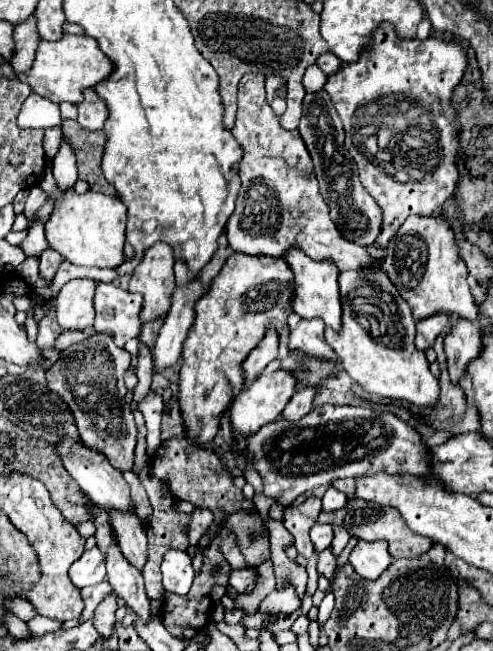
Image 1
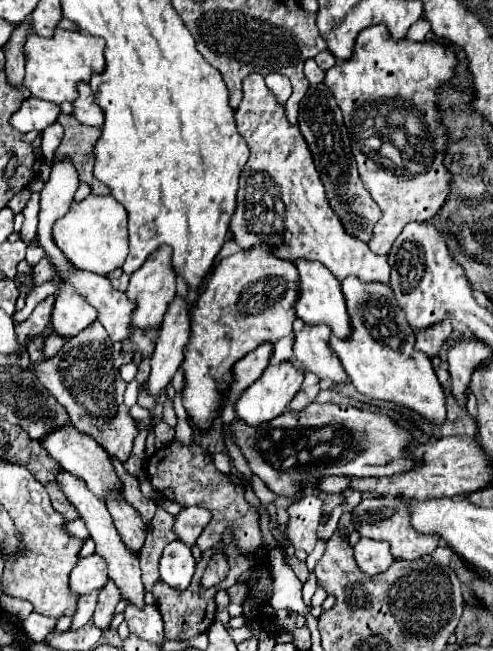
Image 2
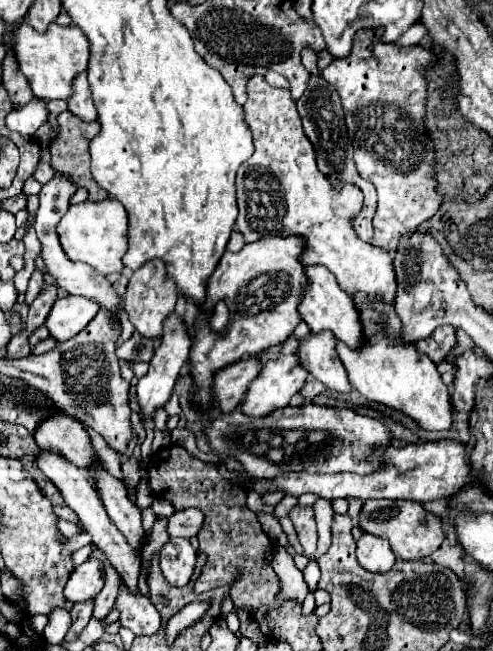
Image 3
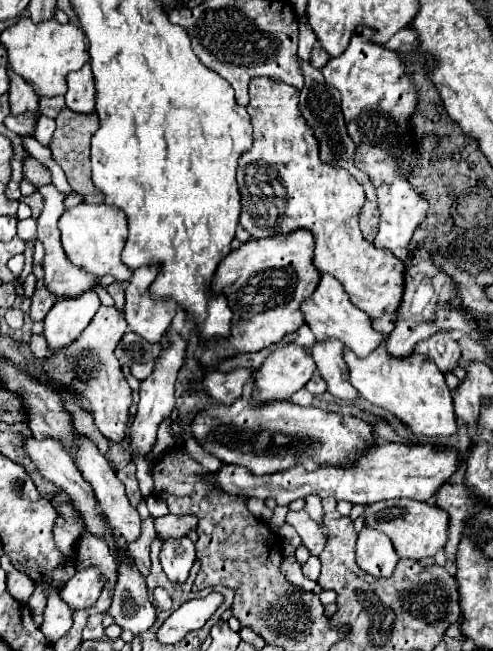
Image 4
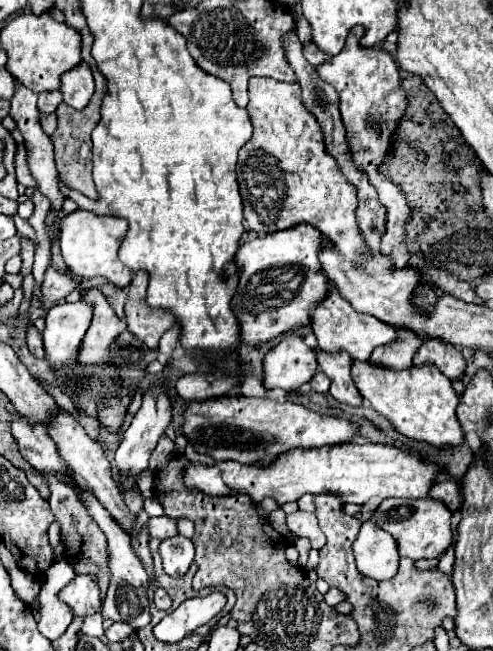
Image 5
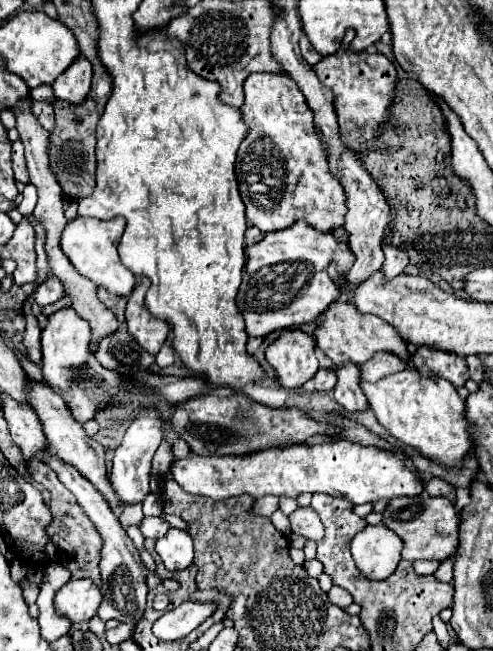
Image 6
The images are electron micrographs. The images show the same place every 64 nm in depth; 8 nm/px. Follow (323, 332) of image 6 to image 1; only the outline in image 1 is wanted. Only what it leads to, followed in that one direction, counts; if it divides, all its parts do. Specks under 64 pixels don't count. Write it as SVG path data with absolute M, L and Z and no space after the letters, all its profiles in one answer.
M292 246L286 256L282 256L290 270L294 272L294 296L292 296L292 310L300 318L322 318L326 326L340 330L342 324L342 304L340 304L340 292L338 292L338 268L334 262L326 260L310 260L302 250Z

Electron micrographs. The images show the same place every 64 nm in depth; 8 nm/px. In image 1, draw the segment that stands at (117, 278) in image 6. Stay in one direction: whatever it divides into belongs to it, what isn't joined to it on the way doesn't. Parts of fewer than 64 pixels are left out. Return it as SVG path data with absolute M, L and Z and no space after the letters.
M74 188L66 190L56 200L58 204L44 224L48 246L78 266L118 268L124 258L122 248L126 238L126 206L122 206L122 200L92 190L76 194Z

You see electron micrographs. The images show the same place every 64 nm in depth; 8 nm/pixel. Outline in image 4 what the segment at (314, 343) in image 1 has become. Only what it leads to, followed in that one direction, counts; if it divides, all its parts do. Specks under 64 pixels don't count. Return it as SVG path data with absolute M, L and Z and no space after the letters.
M326 338L326 342L318 342L308 348L308 354L316 362L316 372L326 380L328 392L342 400L358 398L358 392L348 380L348 368L342 358L342 342L336 338Z

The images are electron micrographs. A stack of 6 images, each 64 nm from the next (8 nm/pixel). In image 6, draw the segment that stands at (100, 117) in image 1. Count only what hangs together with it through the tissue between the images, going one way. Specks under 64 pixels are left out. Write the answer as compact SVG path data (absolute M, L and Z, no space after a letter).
M78 58L68 70L64 70L52 84L56 96L70 104L82 104L92 86L92 66L86 58Z

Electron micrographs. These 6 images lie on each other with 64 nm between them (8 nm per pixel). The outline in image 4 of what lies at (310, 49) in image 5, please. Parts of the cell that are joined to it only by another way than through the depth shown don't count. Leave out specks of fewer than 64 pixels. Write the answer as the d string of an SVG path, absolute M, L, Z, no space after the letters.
M316 44L316 46L314 46L314 50L312 50L312 66L320 70L320 68L324 68L324 66L326 66L326 62L328 62L328 60L330 60L330 56L328 56L328 54L326 54L326 52Z

